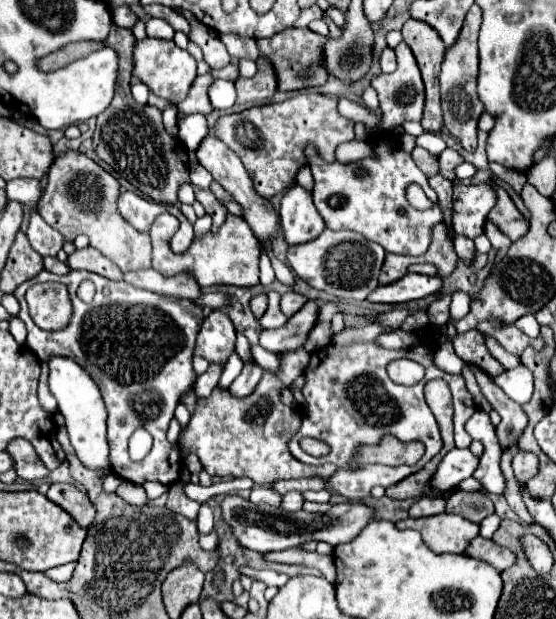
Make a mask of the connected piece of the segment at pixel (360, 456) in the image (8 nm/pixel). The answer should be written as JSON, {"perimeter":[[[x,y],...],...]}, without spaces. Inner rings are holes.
{"perimeter":[[[382,436],[378,446],[360,446],[350,466],[416,464],[422,454],[424,454],[424,446],[418,442],[400,442],[394,436]]]}

